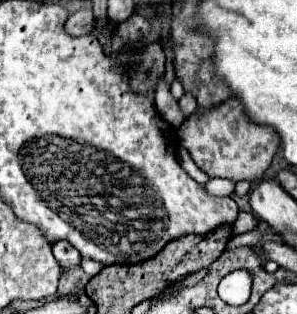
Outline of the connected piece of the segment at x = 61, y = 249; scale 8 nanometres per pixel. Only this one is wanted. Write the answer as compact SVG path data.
M67 240L53 244L53 254L55 254L57 262L61 264L61 268L73 268L73 266L81 264L81 254L71 244L67 244Z

